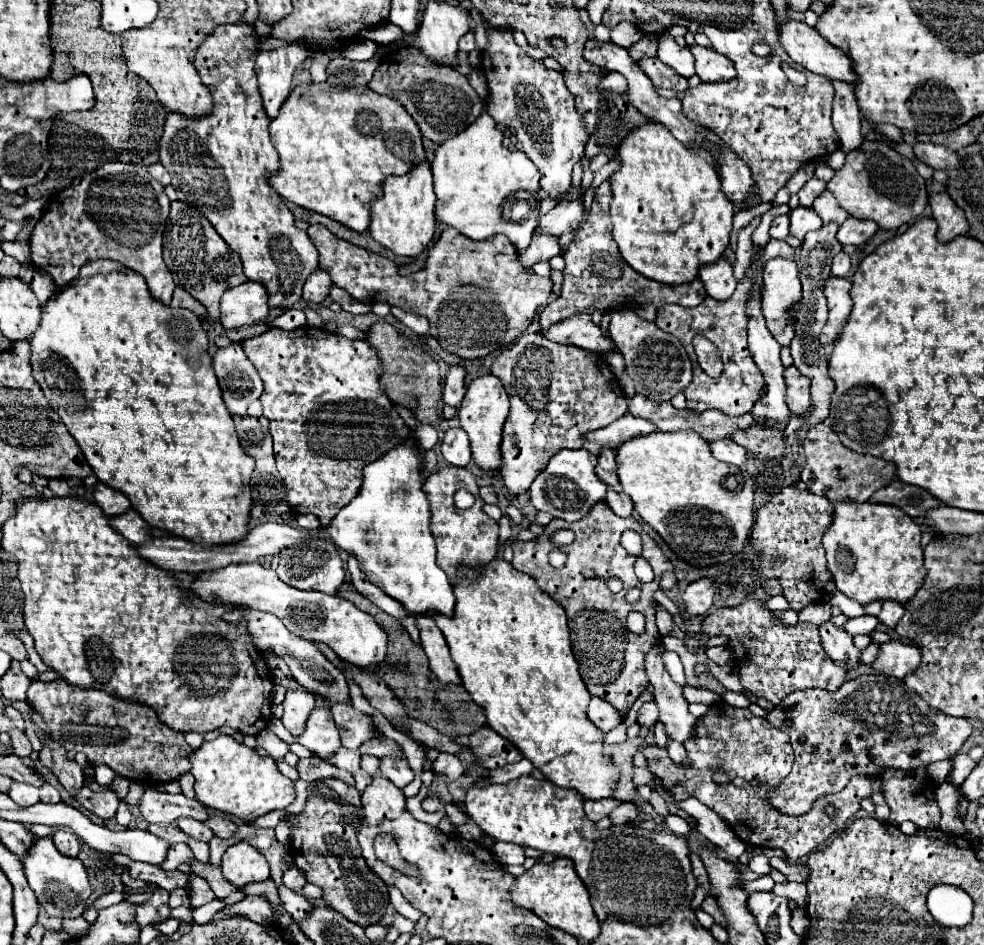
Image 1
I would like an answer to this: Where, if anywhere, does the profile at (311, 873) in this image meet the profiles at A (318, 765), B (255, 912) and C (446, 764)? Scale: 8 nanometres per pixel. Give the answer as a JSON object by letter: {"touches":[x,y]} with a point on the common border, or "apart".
{"A":{"touches":[334,778]},"B":"apart","C":"apart"}

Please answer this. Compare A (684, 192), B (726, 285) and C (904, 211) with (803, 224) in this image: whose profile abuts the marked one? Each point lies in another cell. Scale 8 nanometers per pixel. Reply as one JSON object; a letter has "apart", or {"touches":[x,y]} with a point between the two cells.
{"A":"apart","B":"apart","C":"apart"}

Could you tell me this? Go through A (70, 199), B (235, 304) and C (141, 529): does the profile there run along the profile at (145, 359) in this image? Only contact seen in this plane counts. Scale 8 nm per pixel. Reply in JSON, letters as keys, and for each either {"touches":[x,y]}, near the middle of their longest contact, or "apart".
{"A":{"touches":[126,268]},"B":"apart","C":{"touches":[141,516]}}

